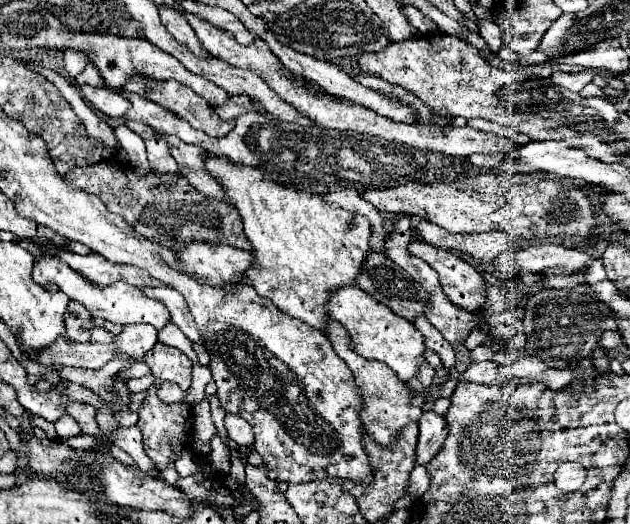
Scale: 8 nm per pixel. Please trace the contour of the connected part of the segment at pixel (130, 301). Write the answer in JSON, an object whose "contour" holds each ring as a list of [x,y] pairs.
{"contour":[[[46,252],[40,254],[40,258],[35,261],[32,278],[40,286],[54,282],[68,298],[78,300],[80,304],[86,306],[86,310],[92,316],[102,318],[102,320],[120,322],[120,324],[152,324],[156,330],[162,330],[170,322],[170,316],[166,314],[166,306],[162,306],[162,302],[158,302],[158,300],[146,298],[146,294],[142,294],[140,288],[130,286],[126,282],[116,282],[106,288],[90,284],[80,274],[74,274],[74,270],[70,270],[70,266],[66,266],[56,254],[46,254]]]}

